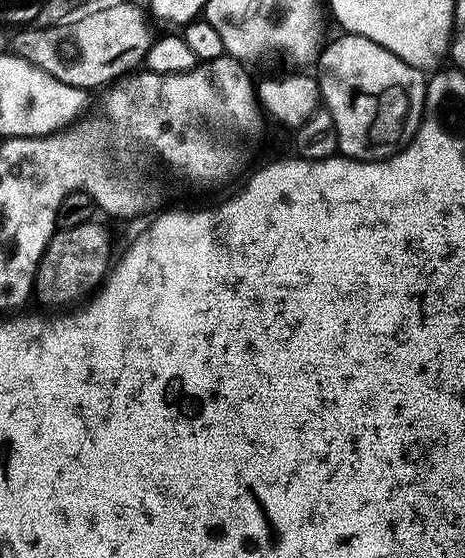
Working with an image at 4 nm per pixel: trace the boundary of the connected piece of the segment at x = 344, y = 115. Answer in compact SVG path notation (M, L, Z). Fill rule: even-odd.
M350 33L340 36L340 39L333 40L328 47L327 44L324 46L317 59L317 86L322 106L333 117L333 125L337 125L338 154L348 160L387 159L406 147L417 133L419 123L423 120L423 107L427 104L427 79L420 68L401 61L401 57L365 37Z

